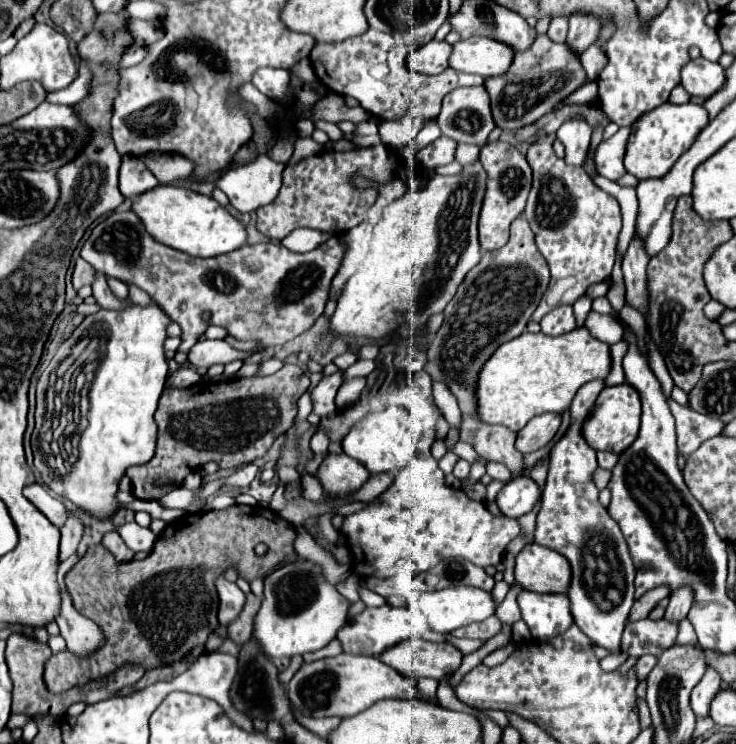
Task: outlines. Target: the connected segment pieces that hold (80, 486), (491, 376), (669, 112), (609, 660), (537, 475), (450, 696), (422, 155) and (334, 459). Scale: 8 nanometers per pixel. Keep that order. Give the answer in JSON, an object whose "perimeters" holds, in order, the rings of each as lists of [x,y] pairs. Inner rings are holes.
{"perimeters":[[[[129,301],[121,311],[101,309],[87,315],[87,319],[59,347],[37,381],[37,411],[31,437],[35,467],[49,489],[99,519],[105,519],[123,507],[115,499],[115,493],[125,469],[147,463],[155,453],[157,425],[153,413],[167,379],[163,343],[169,325],[171,319],[155,303],[141,307],[139,303]]],[[[575,327],[573,331],[559,335],[559,337],[551,337],[551,335],[543,335],[543,333],[533,335],[533,333],[525,331],[525,333],[521,333],[521,337],[503,343],[491,355],[491,359],[483,365],[483,369],[479,373],[479,389],[477,389],[479,413],[481,413],[483,421],[501,423],[517,433],[529,423],[529,419],[533,419],[541,413],[549,413],[549,411],[565,413],[571,407],[573,395],[577,393],[577,389],[581,385],[585,385],[593,379],[605,379],[609,373],[611,373],[609,345],[593,339],[585,327]]],[[[663,103],[661,107],[641,115],[635,121],[635,129],[627,143],[625,169],[637,179],[657,179],[667,175],[675,165],[675,161],[681,157],[681,153],[685,153],[693,145],[697,135],[707,127],[707,123],[709,113],[699,103],[683,103],[683,105]]],[[[621,653],[615,655],[615,657],[613,657],[613,655],[603,657],[603,659],[601,659],[601,669],[603,669],[603,671],[615,671],[625,659],[627,659],[627,655],[621,655]]],[[[546,456],[543,463],[541,463],[541,465],[538,465],[537,467],[534,467],[533,471],[531,471],[530,474],[530,477],[537,483],[537,485],[539,485],[541,493],[543,492],[545,486],[548,465],[549,465],[549,457]]],[[[441,679],[439,689],[437,689],[437,699],[439,699],[439,705],[441,705],[441,707],[445,707],[445,709],[465,711],[465,713],[473,711],[473,707],[469,707],[469,705],[465,705],[465,703],[459,703],[459,699],[455,697],[455,693],[453,693],[453,689],[449,687],[447,679]]],[[[441,135],[439,139],[435,139],[427,147],[423,147],[417,153],[417,159],[427,169],[437,169],[441,165],[447,165],[447,163],[455,161],[455,149],[457,149],[457,143],[455,141],[449,141],[445,135]]],[[[329,453],[315,475],[323,483],[327,495],[357,491],[371,477],[365,465],[361,465],[357,459],[345,453],[339,453],[339,455]]]]}

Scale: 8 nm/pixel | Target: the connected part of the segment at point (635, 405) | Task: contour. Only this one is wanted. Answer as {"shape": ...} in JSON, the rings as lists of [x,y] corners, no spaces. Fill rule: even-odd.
{"shape":[[[621,383],[615,387],[605,387],[589,415],[583,427],[583,437],[595,451],[611,451],[621,453],[625,451],[635,439],[639,431],[641,421],[641,397],[637,395],[635,387],[629,387],[629,383]]]}

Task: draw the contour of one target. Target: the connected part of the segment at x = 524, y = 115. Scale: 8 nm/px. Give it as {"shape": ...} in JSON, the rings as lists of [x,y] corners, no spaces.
{"shape":[[[537,35],[533,47],[529,47],[529,51],[519,51],[505,75],[485,79],[485,87],[491,95],[495,125],[515,131],[535,123],[541,115],[553,111],[553,107],[563,103],[585,81],[587,73],[581,65],[579,55],[573,55],[565,43],[555,43],[547,35]]]}

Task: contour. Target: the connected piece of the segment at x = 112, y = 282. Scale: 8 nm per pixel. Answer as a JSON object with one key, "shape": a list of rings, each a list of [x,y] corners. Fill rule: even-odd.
{"shape":[[[109,277],[109,279],[107,279],[107,283],[109,283],[109,289],[113,291],[113,295],[115,295],[117,299],[121,299],[121,301],[125,301],[125,299],[127,299],[127,285],[125,285],[123,281]]]}

